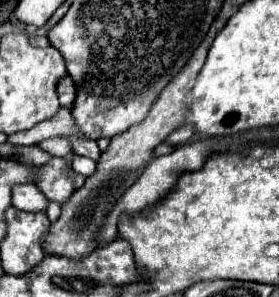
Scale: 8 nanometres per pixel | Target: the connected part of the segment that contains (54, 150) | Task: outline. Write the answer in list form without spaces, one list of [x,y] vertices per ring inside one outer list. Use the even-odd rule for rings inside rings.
[[[48,138],[48,140],[42,140],[38,146],[52,156],[68,156],[72,152],[72,146],[66,138]]]

